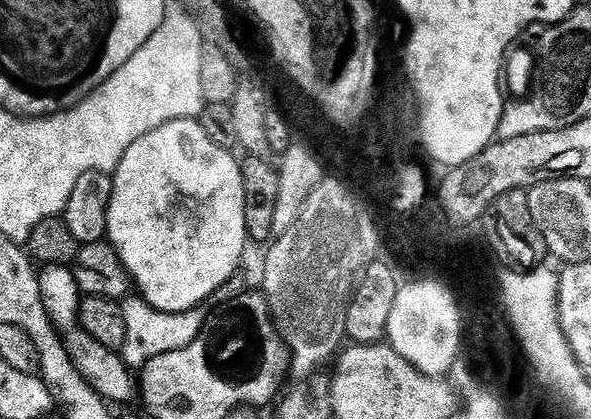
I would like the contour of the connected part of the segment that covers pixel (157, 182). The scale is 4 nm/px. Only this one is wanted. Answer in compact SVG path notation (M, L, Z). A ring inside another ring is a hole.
M199 118L175 119L134 141L130 149L122 157L122 161L112 175L112 196L108 206L108 234L107 242L118 253L122 265L127 269L131 282L139 294L154 309L162 313L182 313L195 307L207 304L211 295L215 296L222 285L232 282L236 271L240 267L240 258L244 255L244 246L249 246L250 240L246 229L246 189L242 189L242 163L231 150L219 147L207 136L206 131L200 124Z

